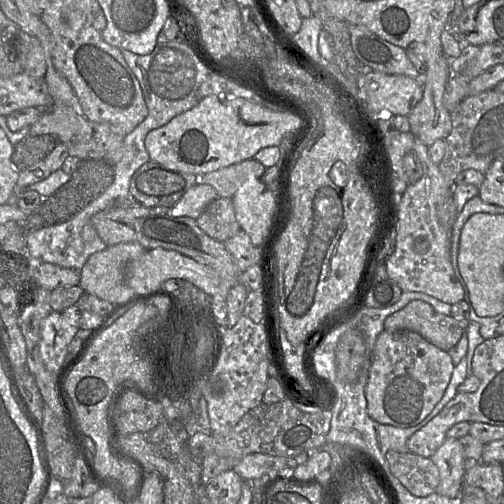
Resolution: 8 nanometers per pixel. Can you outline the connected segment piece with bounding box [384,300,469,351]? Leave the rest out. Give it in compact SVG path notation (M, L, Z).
M412 300L402 309L386 317L384 329L411 330L436 347L448 351L459 342L468 324L467 318L457 319L451 315L444 315L422 300Z

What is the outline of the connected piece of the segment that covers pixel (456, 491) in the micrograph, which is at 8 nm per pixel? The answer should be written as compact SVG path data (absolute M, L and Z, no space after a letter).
M446 438L430 457L439 470L440 480L436 493L449 498L460 495L467 462L462 446L456 438Z

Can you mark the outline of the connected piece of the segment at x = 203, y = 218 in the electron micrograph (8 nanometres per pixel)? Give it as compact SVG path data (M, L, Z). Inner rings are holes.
M218 196L196 219L197 225L211 238L225 242L241 227L236 220L232 199Z

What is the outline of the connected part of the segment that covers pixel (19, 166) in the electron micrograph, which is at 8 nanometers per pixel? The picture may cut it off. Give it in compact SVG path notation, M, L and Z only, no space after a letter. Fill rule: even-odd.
M29 133L14 145L11 162L17 171L22 171L43 161L59 142L61 141L55 135Z

